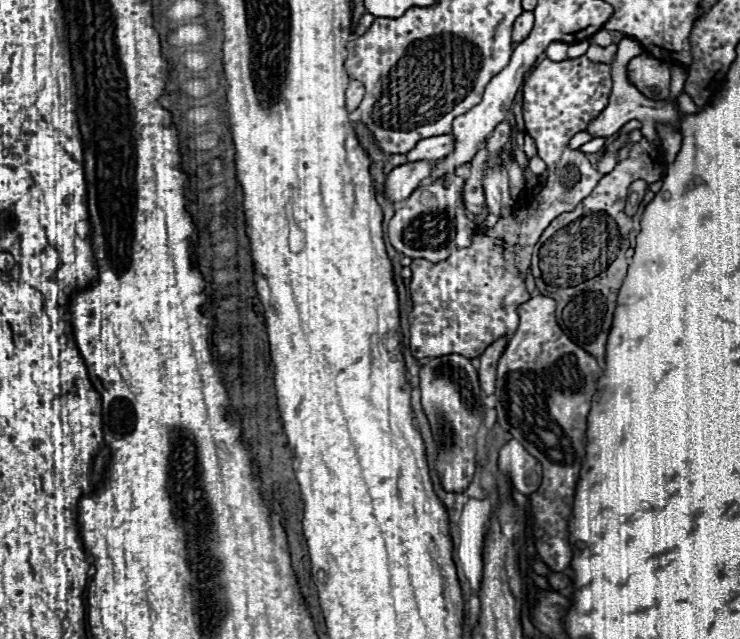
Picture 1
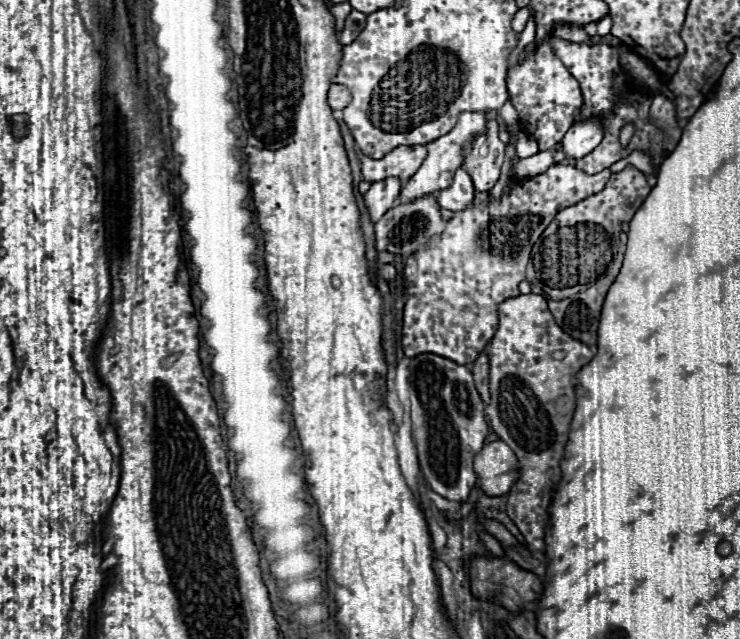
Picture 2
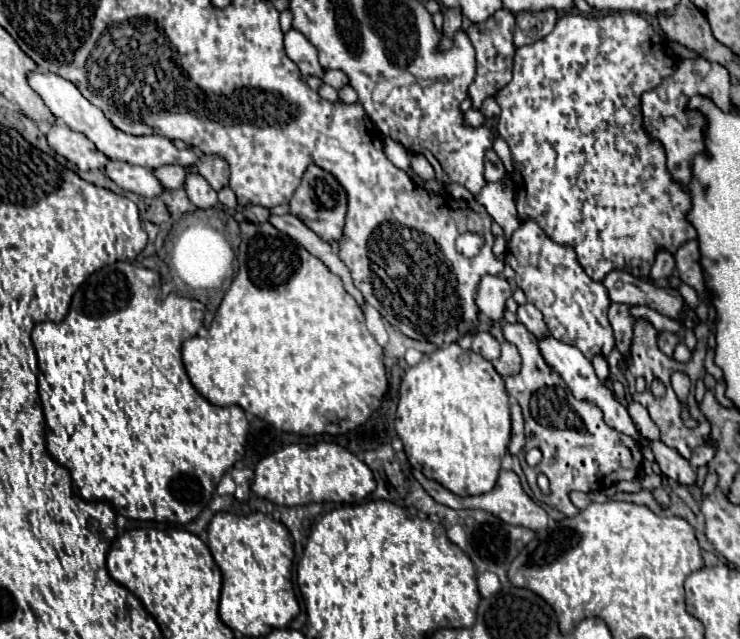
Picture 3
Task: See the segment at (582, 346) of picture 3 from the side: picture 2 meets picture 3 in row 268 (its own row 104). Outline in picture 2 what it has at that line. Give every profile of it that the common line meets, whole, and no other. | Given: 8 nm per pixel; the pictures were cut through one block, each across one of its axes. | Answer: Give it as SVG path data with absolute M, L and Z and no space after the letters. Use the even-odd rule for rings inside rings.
M548 42L538 44L534 52L526 54L524 62L510 70L508 92L512 94L512 104L518 110L520 124L534 136L540 150L550 150L560 142L560 138L564 138L584 104L578 80L564 68L558 56L550 50Z

